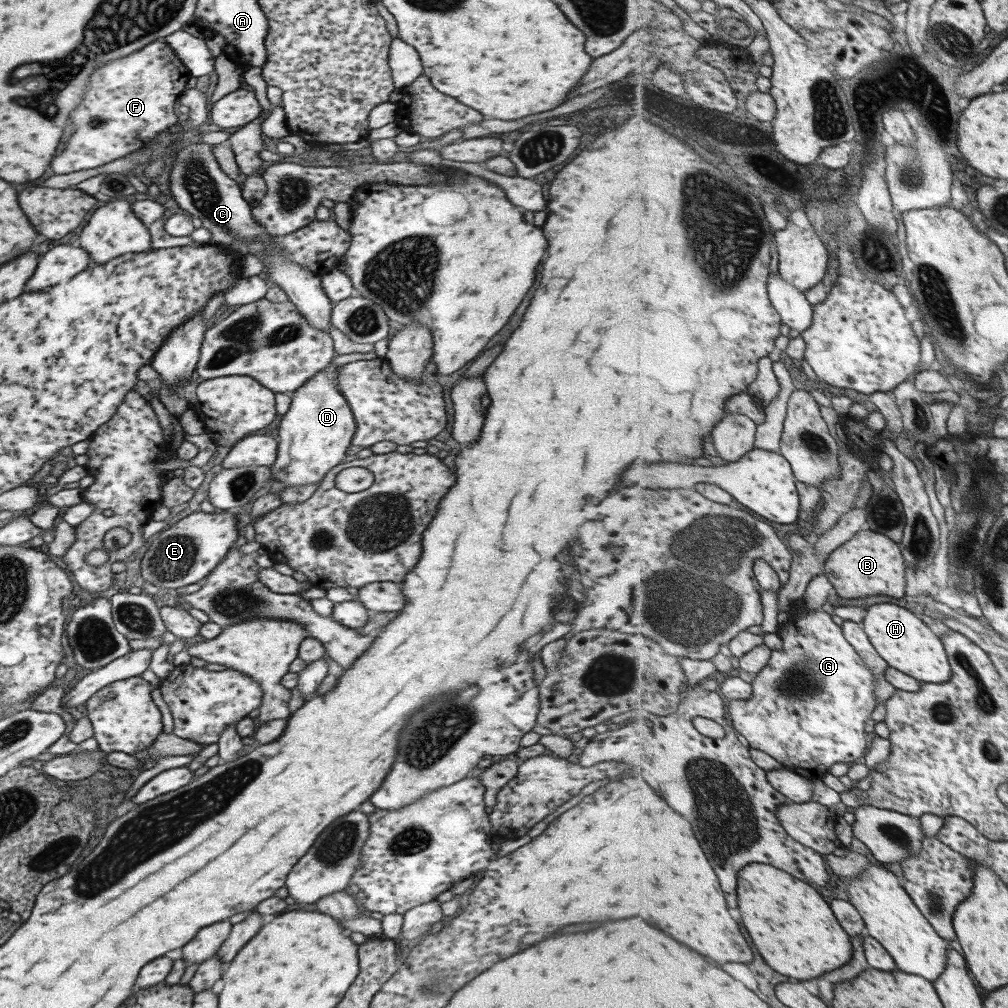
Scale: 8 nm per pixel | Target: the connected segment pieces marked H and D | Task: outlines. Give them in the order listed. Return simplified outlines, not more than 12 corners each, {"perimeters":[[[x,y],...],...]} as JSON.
{"perimeters":[[[875,604],[865,630],[891,667],[947,683],[941,638],[911,610]],[[324,367],[290,394],[270,476],[319,483],[354,416]]]}

